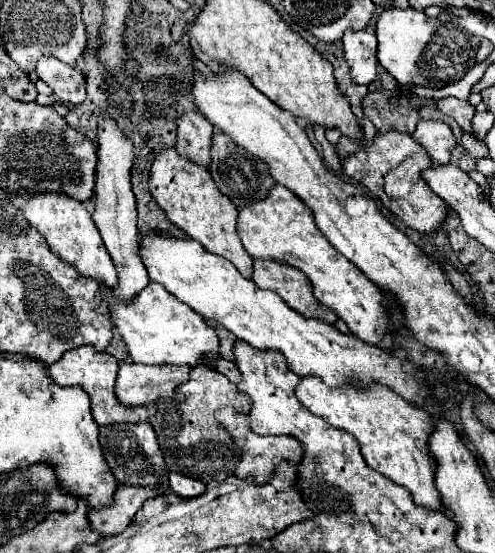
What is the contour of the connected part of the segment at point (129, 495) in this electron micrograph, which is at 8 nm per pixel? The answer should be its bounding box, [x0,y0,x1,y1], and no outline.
[88,487,166,537]

